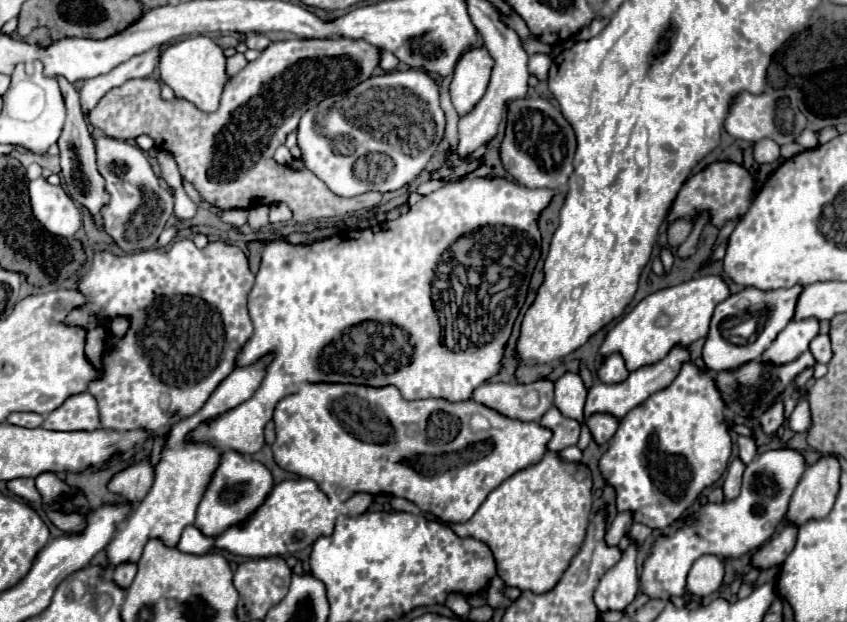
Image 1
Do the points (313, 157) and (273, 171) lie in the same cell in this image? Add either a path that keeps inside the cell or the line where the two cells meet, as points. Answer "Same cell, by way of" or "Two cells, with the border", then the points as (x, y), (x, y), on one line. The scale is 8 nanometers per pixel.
Two cells, with the border (306, 169), (311, 170), (337, 196), (350, 198), (372, 191), (384, 194)

